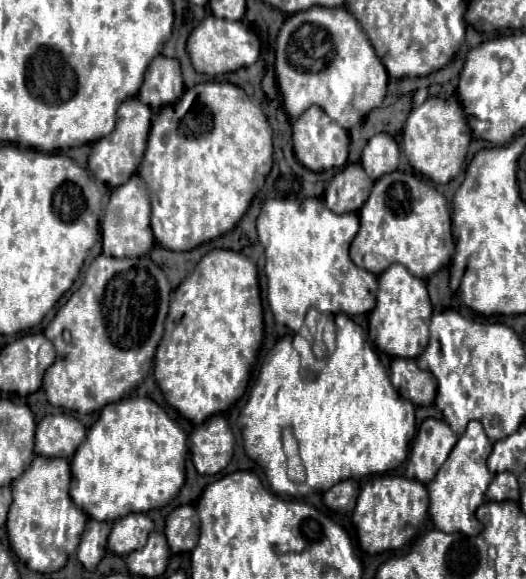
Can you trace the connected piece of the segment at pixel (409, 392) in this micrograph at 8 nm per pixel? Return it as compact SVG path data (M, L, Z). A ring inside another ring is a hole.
M394 357L390 365L393 385L413 405L431 405L437 393L437 381L429 371L421 371L415 359Z

